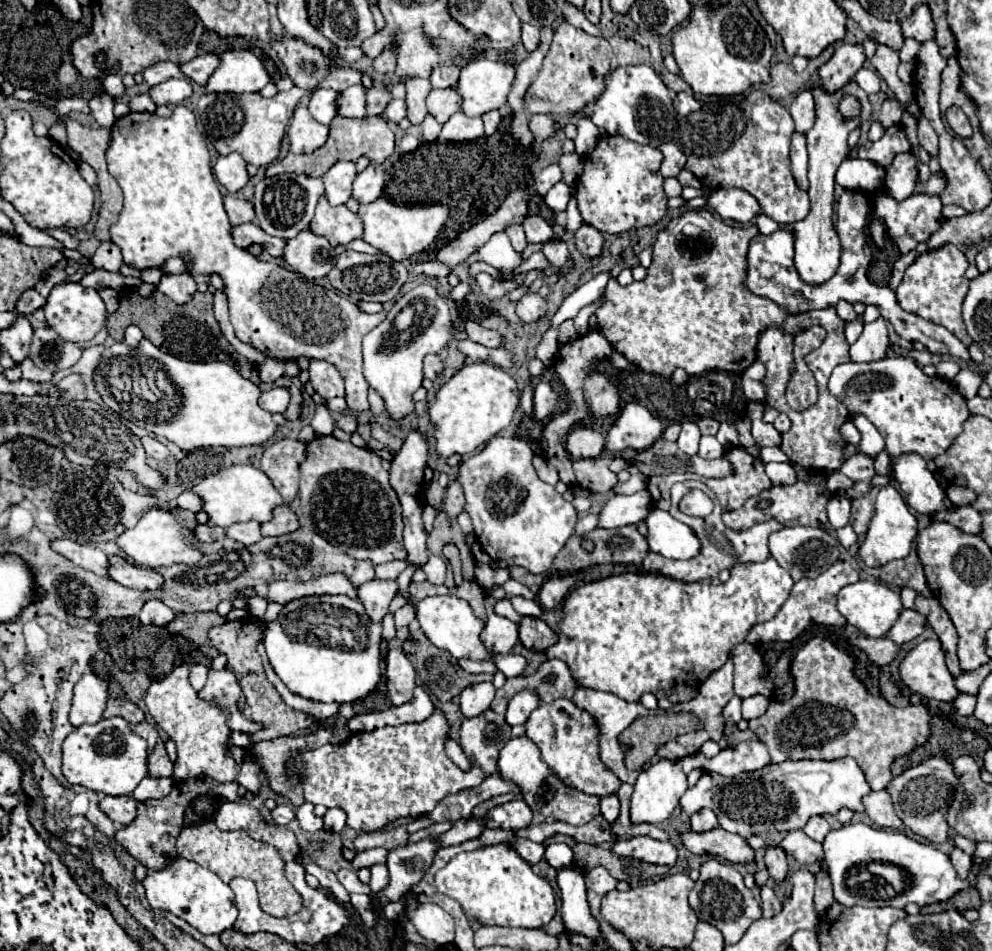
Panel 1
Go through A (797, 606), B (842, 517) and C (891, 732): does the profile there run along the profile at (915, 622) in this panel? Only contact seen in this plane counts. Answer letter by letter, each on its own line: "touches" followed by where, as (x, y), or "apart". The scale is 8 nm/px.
A: apart
B: apart
C: apart

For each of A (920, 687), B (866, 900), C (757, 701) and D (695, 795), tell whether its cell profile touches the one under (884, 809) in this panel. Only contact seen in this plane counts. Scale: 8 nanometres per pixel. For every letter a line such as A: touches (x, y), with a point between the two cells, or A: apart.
A: apart
B: touches (888, 827)
C: apart
D: touches (863, 801)

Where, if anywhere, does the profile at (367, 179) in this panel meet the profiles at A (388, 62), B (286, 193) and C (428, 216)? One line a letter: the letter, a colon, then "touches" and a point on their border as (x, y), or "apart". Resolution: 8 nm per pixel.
A: apart
B: apart
C: touches (372, 200)

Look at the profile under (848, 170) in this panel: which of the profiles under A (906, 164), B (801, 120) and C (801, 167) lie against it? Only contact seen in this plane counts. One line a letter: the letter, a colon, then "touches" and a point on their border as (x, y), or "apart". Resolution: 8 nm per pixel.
A: touches (884, 180)
B: apart
C: apart

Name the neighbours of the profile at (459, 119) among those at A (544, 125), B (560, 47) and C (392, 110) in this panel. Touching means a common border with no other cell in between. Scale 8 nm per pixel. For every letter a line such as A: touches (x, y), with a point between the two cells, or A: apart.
A: apart
B: apart
C: apart

